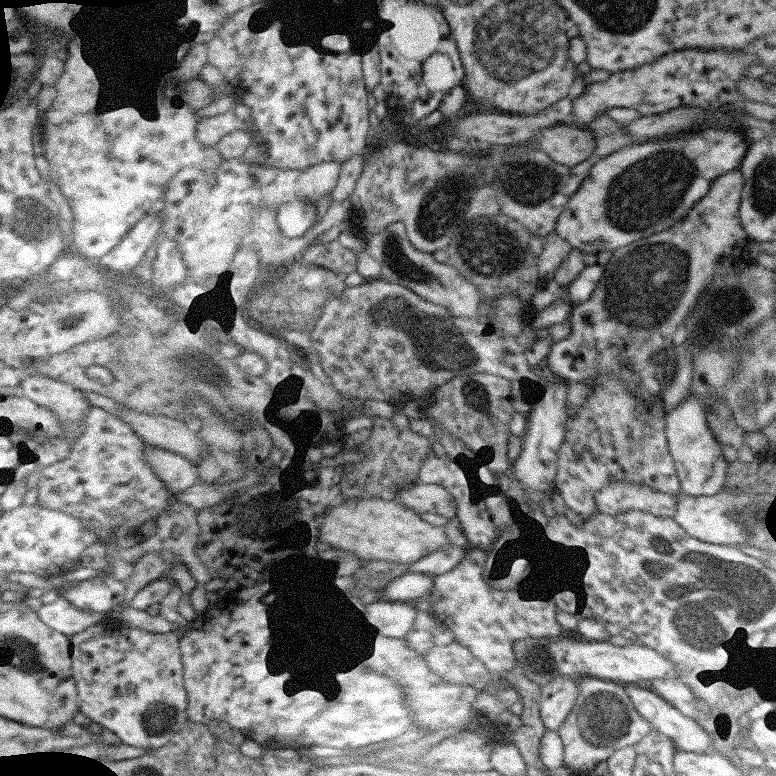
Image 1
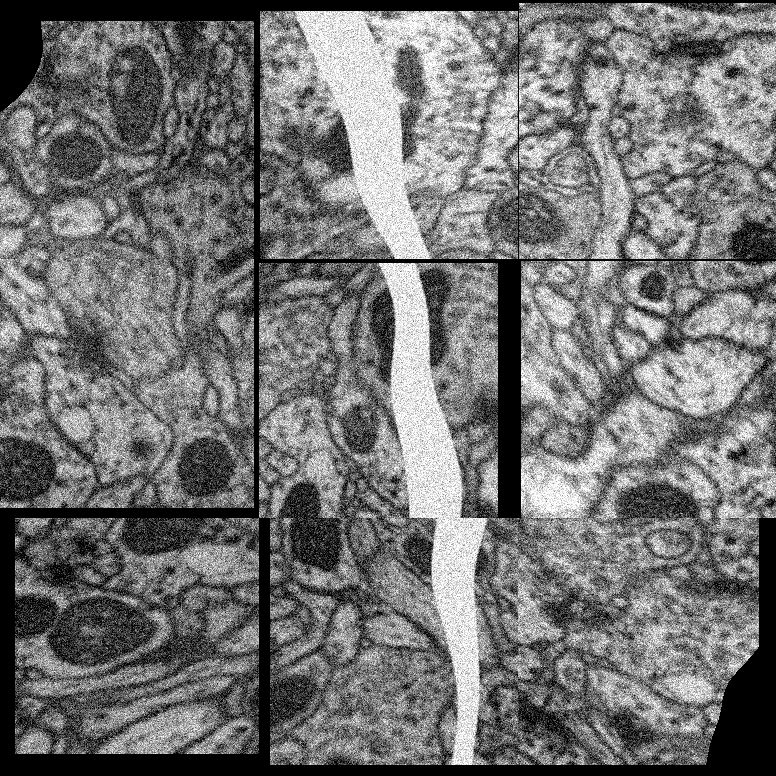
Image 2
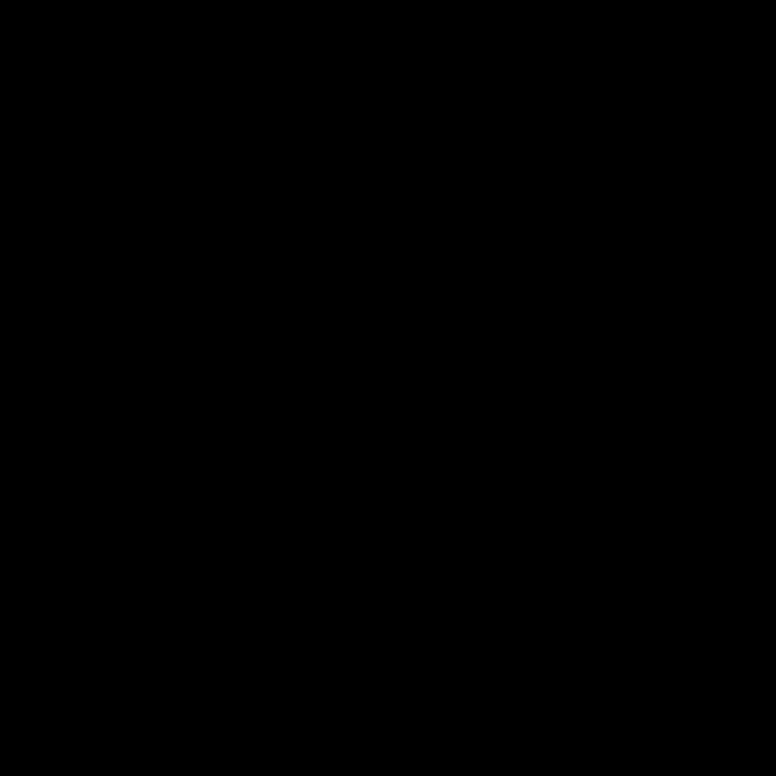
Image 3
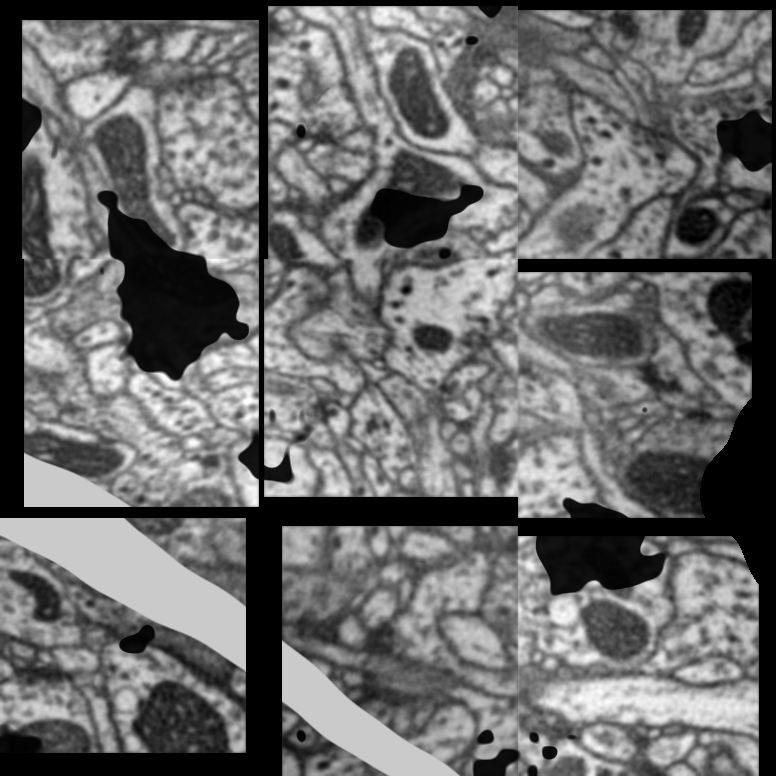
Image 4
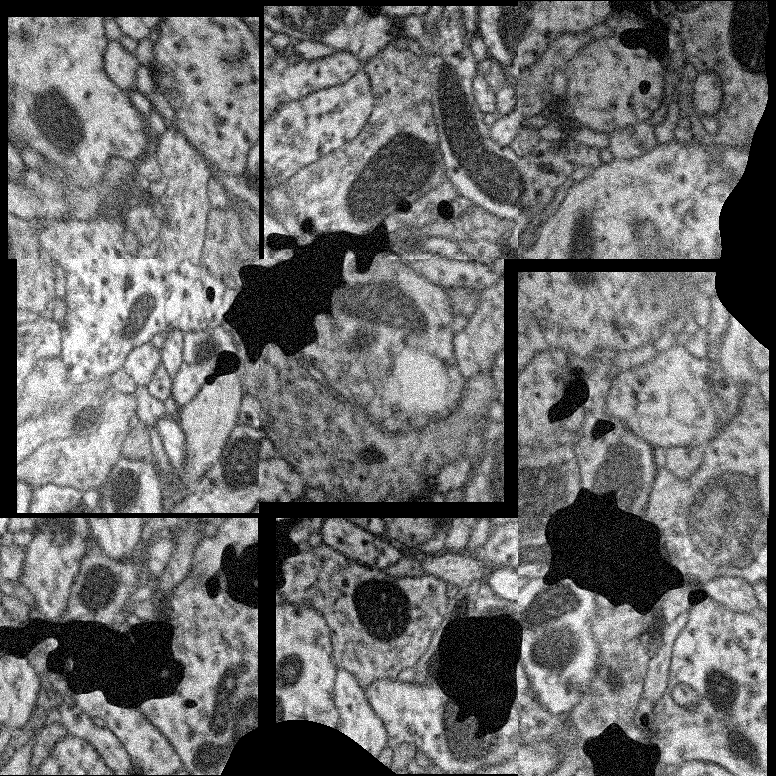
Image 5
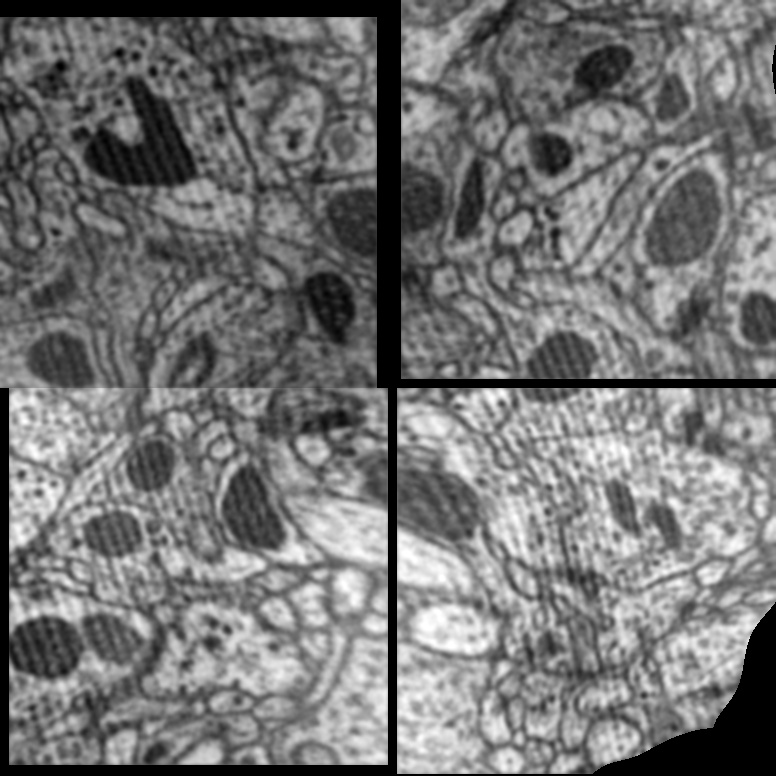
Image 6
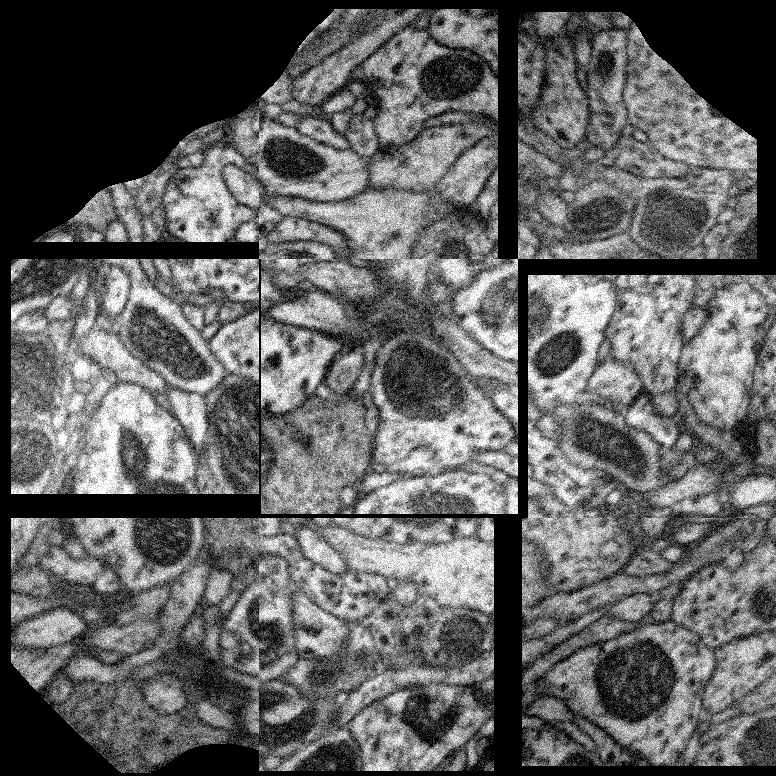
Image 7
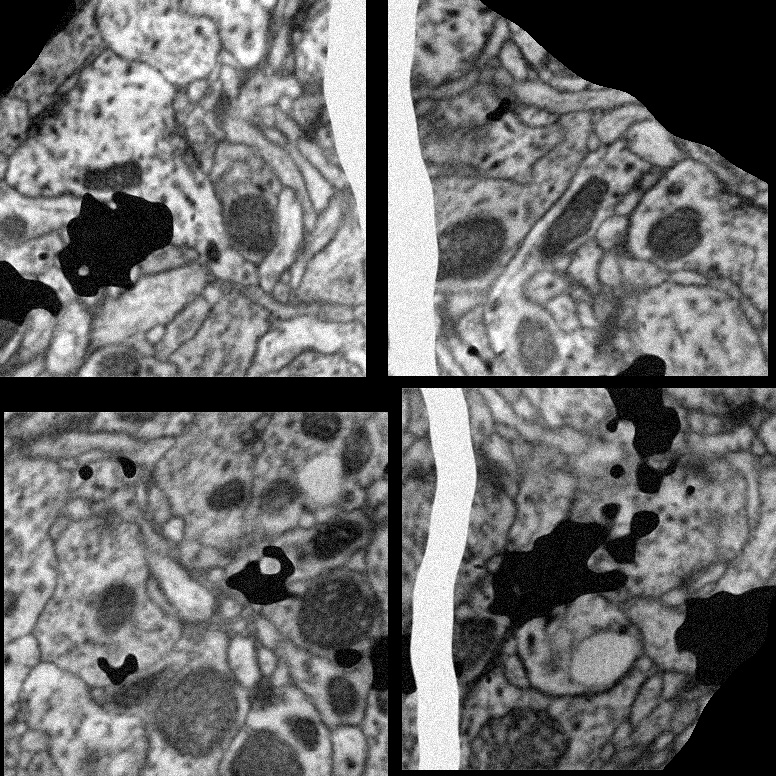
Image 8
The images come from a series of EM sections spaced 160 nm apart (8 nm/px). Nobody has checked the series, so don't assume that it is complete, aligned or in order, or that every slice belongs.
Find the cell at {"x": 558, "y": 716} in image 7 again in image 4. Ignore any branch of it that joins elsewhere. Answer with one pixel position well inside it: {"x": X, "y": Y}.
{"x": 68, "y": 659}

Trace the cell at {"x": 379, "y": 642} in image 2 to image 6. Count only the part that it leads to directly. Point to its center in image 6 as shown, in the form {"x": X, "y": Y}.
{"x": 448, "y": 629}

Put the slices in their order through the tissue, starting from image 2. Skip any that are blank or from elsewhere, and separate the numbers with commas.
2, 6, 5, 8, 1, 4, 7

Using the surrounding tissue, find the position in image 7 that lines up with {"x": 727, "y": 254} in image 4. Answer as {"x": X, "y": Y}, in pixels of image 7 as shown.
{"x": 645, "y": 81}

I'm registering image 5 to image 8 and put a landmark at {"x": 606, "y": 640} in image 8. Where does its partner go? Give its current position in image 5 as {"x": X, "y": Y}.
{"x": 709, "y": 382}

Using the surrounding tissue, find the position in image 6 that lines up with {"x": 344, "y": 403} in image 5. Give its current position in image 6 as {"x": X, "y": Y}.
{"x": 288, "y": 371}

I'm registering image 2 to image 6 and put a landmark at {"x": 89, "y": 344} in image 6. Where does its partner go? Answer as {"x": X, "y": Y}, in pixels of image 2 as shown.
{"x": 166, "y": 297}

